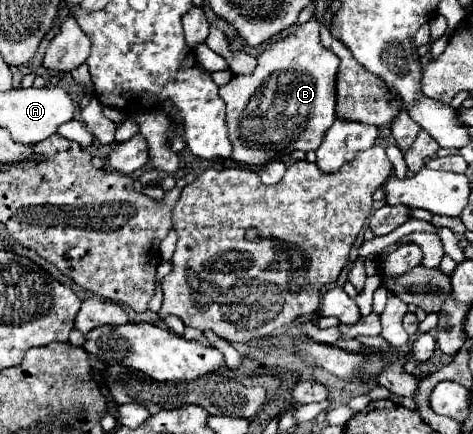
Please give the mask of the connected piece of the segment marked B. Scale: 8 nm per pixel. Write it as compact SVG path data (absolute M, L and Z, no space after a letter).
M313 16L309 22L301 24L301 26L299 26L293 34L289 34L285 40L269 42L269 44L265 46L265 50L259 54L259 58L257 58L257 68L253 70L253 74L235 76L235 78L231 78L229 84L225 84L225 86L219 88L219 94L221 94L221 98L223 98L225 104L227 104L229 138L233 138L233 154L231 154L231 160L235 160L235 162L241 164L241 166L257 166L257 168L263 166L263 164L267 164L269 160L273 160L273 158L275 158L275 118L307 118L305 124L303 124L303 128L301 128L299 132L295 132L293 136L287 138L287 148L289 148L289 150L303 150L303 152L307 152L307 150L317 150L317 146L319 146L321 140L323 140L323 132L335 122L335 74L337 74L337 66L339 66L339 58L337 58L331 50L321 48L321 44L319 44L319 22L317 22L317 16Z

